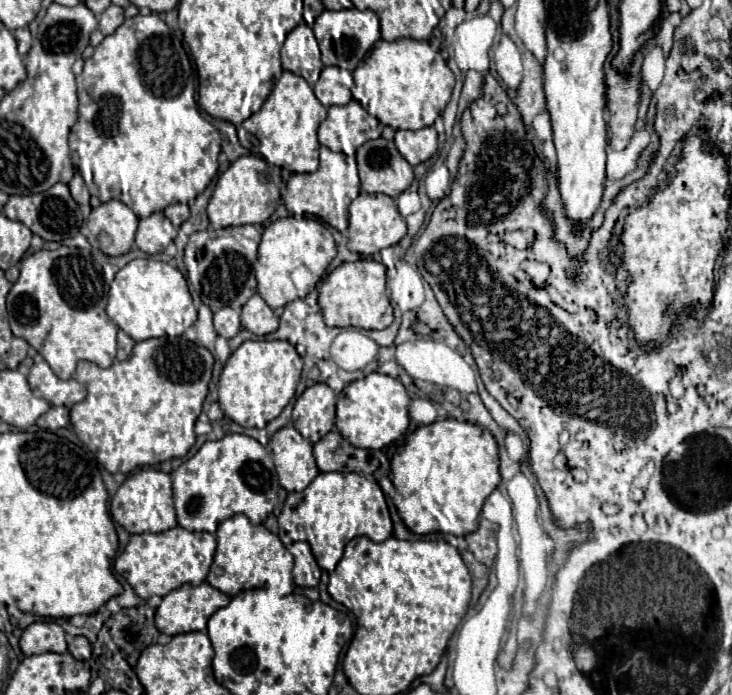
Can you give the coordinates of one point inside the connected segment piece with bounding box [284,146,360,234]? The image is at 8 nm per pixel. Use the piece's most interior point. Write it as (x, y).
(327, 193)

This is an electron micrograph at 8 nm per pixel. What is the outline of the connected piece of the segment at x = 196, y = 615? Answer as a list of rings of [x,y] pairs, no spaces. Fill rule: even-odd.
[[[202,582],[198,586],[182,586],[162,598],[162,604],[156,610],[156,628],[168,636],[186,634],[194,630],[206,632],[206,624],[210,616],[228,604],[230,604],[230,596],[224,596],[220,590],[212,588],[208,582]]]

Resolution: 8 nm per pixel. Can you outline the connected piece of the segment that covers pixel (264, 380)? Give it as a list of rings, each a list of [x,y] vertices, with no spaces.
[[[248,340],[232,352],[218,382],[218,404],[230,420],[244,428],[266,428],[294,398],[302,358],[288,340]]]

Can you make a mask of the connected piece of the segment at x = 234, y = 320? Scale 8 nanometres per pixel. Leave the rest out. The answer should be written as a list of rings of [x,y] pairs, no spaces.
[[[222,308],[214,314],[214,324],[216,324],[216,332],[224,338],[232,338],[238,334],[240,326],[240,314],[234,308]]]

